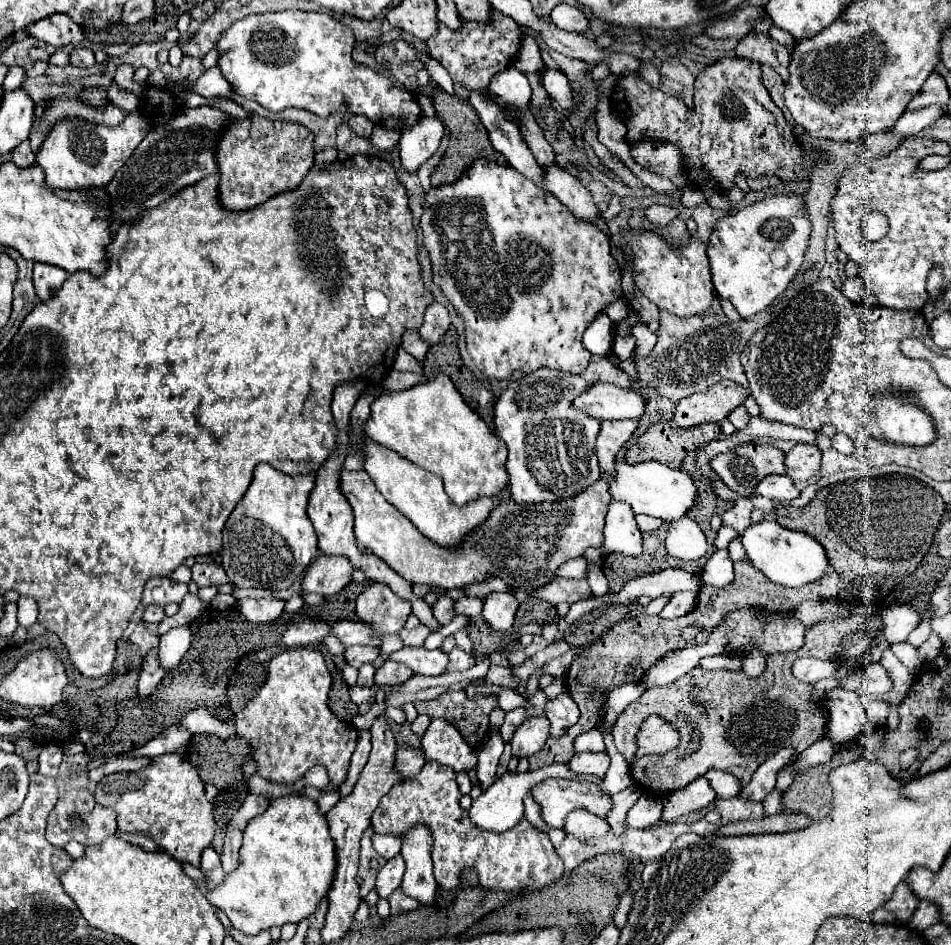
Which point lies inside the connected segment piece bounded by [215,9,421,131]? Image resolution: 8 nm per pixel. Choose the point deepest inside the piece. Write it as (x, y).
(291, 58)

